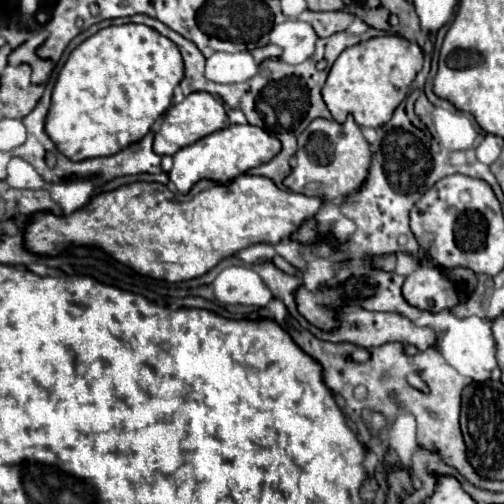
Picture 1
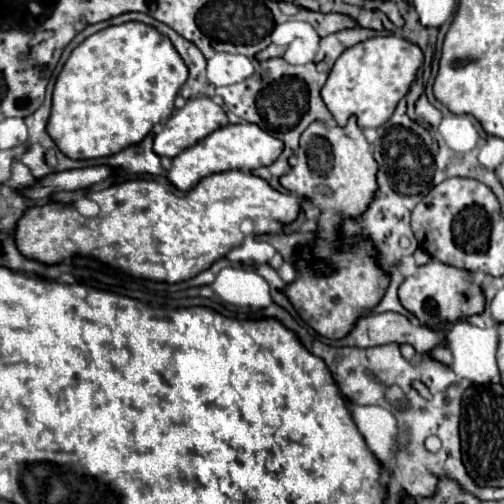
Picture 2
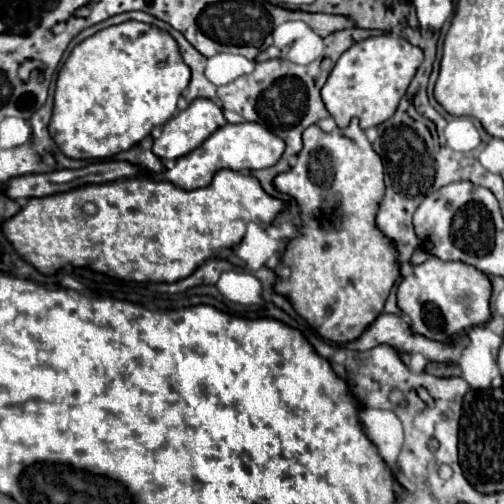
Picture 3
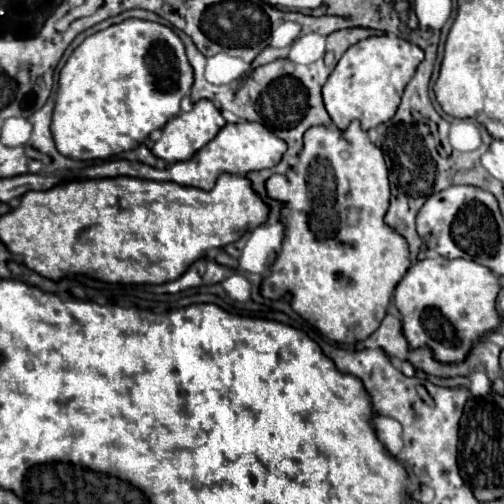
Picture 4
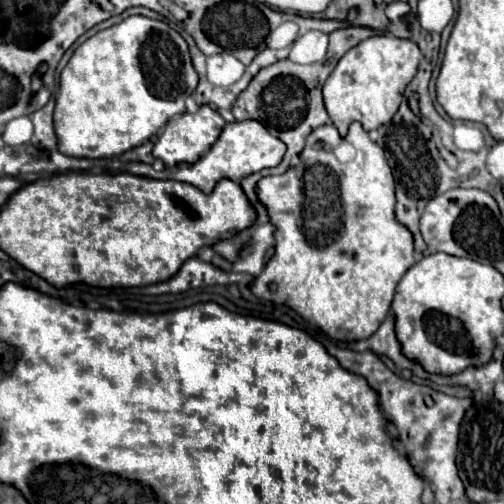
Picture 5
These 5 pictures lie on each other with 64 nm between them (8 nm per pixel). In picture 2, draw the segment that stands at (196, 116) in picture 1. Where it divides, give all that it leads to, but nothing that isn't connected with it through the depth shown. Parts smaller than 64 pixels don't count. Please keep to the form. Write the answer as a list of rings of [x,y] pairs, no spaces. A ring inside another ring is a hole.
[[[206,96],[190,98],[184,108],[168,118],[164,130],[154,138],[154,152],[174,158],[224,124],[228,124],[228,118],[218,104]]]

